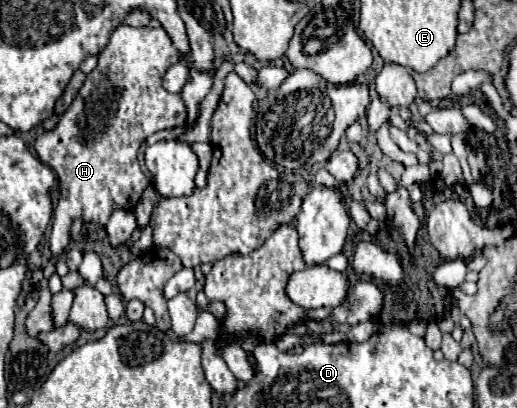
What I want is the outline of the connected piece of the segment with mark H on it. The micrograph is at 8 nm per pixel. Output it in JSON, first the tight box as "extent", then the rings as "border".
{"extent":[34,25,186,257],"border":[[[120,25],[112,35],[104,51],[98,53],[98,65],[96,69],[86,75],[84,85],[76,93],[72,105],[60,115],[58,125],[52,131],[42,133],[34,149],[44,165],[48,165],[60,183],[60,197],[54,209],[54,221],[52,221],[52,233],[50,233],[50,249],[54,257],[60,257],[64,249],[70,243],[70,223],[74,217],[80,217],[82,221],[102,225],[108,221],[110,213],[114,209],[132,211],[142,197],[144,189],[150,185],[148,177],[142,173],[138,163],[138,149],[140,143],[146,141],[152,133],[184,125],[186,113],[184,103],[178,95],[168,93],[162,87],[162,77],[168,71],[168,67],[176,65],[180,61],[180,51],[174,47],[166,31],[150,29],[150,27],[128,27]]]}

